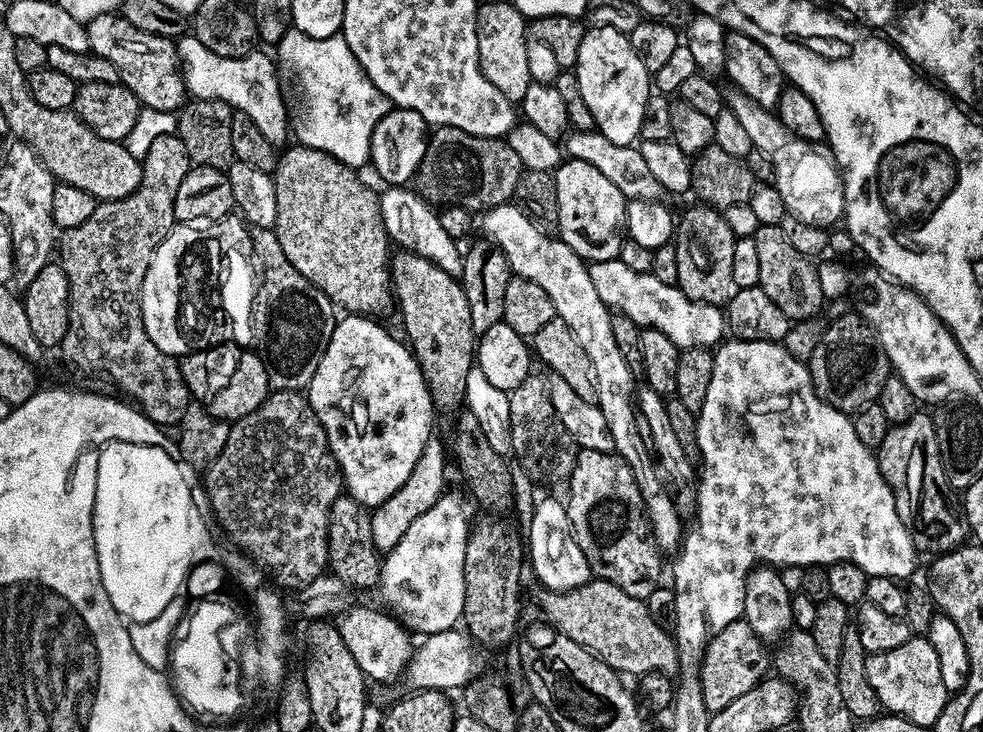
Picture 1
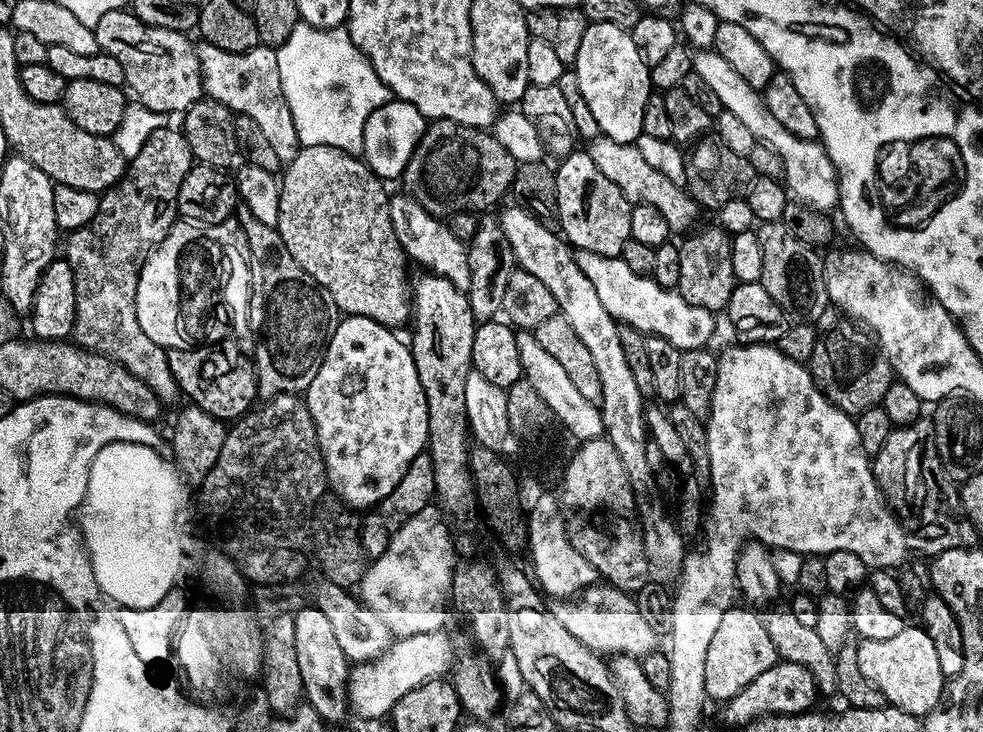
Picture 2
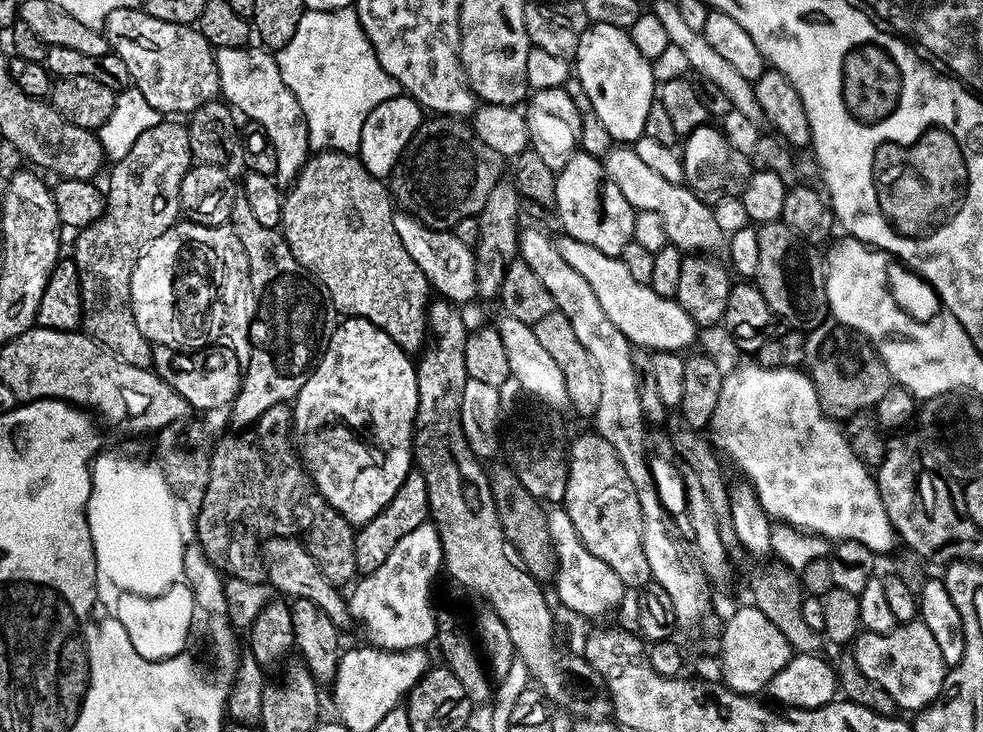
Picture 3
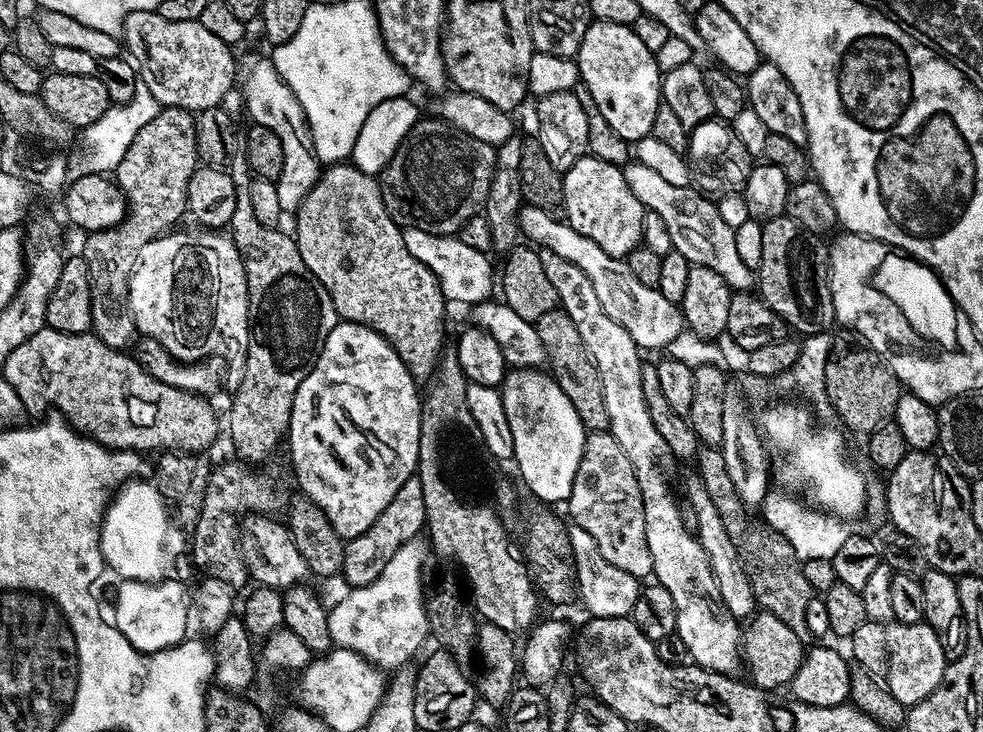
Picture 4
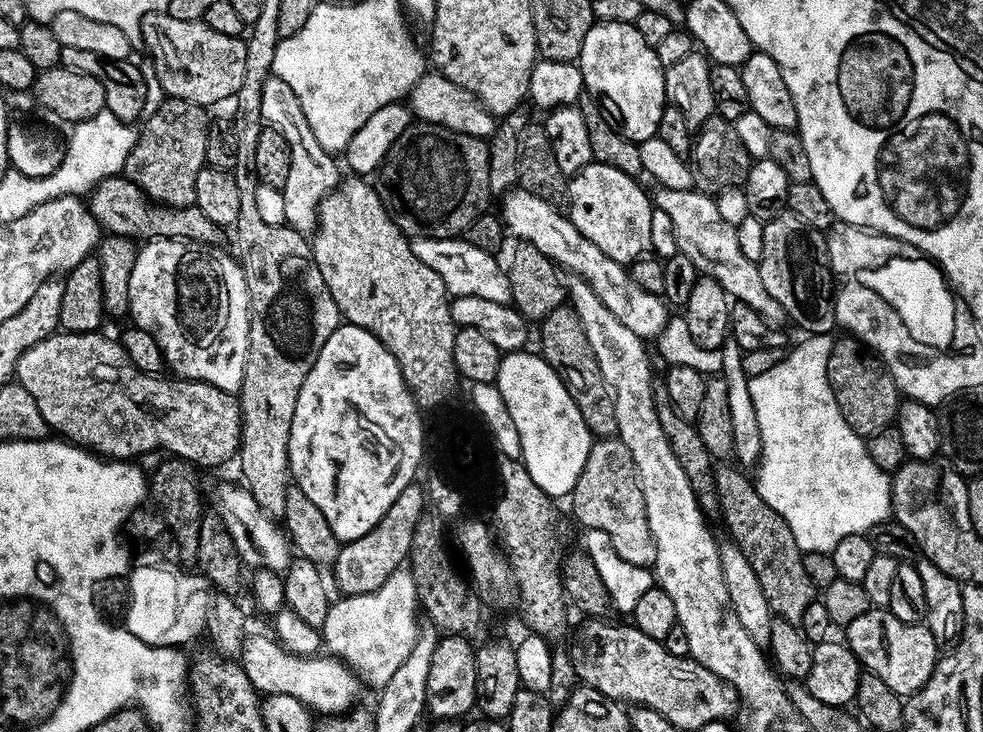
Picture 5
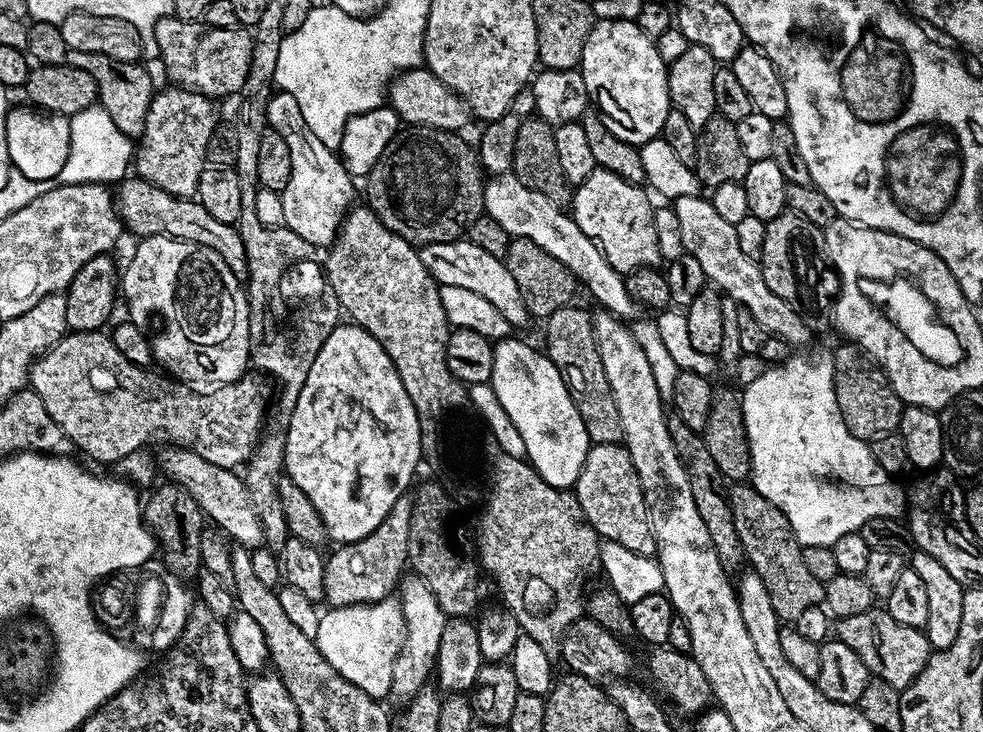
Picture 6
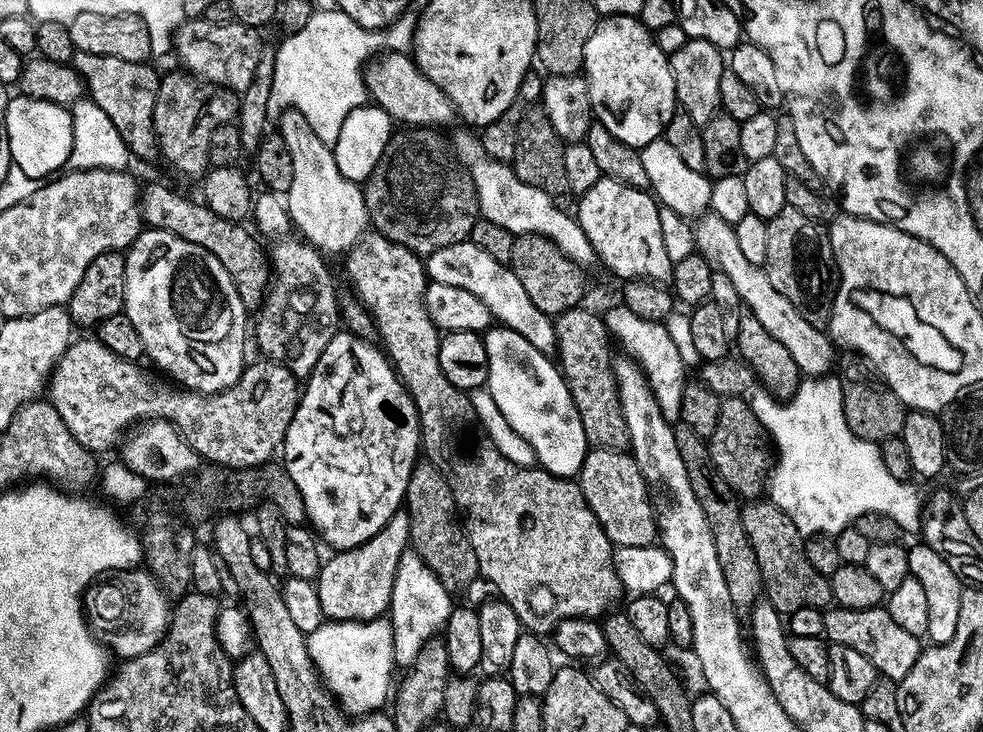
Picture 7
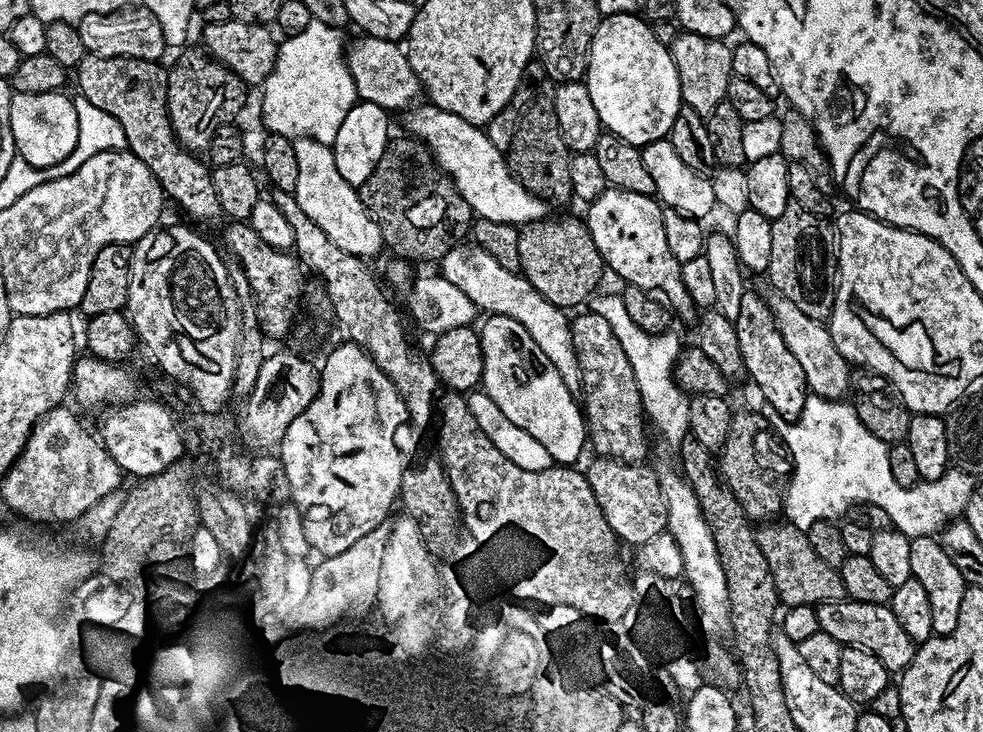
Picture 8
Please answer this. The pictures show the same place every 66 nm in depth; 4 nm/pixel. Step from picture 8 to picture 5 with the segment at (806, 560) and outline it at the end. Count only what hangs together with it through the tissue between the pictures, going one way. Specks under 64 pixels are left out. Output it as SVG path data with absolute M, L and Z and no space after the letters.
M728 462L716 468L720 516L732 535L729 537L746 554L750 566L754 566L754 574L758 574L758 582L762 582L762 594L766 594L766 602L773 613L781 620L799 625L806 608L817 599L818 589L803 570L803 555L794 542L794 534L790 534L790 526L786 526L784 519L770 510L766 502L762 502L755 483L739 471L743 472Z

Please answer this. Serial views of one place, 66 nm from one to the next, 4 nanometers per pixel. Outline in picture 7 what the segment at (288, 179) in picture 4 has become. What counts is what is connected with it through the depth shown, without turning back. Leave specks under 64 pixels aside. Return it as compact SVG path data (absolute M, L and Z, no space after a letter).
M285 110L279 113L278 120L278 133L289 147L294 162L293 182L286 193L293 225L298 232L300 228L299 235L315 249L326 254L347 253L370 228L363 187L357 181L348 180L342 170L338 170L331 147L314 134L300 112Z

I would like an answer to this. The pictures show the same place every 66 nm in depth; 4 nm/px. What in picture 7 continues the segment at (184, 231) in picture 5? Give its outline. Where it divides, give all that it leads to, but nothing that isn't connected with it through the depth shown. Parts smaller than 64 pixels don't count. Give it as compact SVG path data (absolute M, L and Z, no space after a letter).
M158 182L147 187L145 185L141 189L139 199L145 225L164 229L210 251L230 274L245 308L250 312L259 309L266 295L266 289L272 280L271 265L265 248L263 250L259 244L261 241L253 231L248 232L247 225L235 220L218 218L203 202L198 200L194 202Z

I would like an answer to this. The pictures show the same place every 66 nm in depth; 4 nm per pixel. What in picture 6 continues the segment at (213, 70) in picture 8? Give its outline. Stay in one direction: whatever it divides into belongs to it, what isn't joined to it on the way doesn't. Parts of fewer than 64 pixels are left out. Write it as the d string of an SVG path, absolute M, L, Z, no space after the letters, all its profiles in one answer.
M167 86L155 93L146 114L144 132L138 138L134 152L134 172L171 195L195 197L198 178L206 166L207 143L218 125L216 118L217 101L191 88Z

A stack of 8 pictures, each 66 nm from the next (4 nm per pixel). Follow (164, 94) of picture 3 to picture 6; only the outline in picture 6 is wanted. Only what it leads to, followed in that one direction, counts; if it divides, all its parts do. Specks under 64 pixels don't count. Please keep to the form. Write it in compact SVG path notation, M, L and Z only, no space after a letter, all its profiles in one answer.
M169 14L156 23L154 41L160 60L168 71L173 85L191 88L204 96L221 98L239 93L246 82L252 57L252 38L243 27L232 29L209 28L203 22L178 20Z

